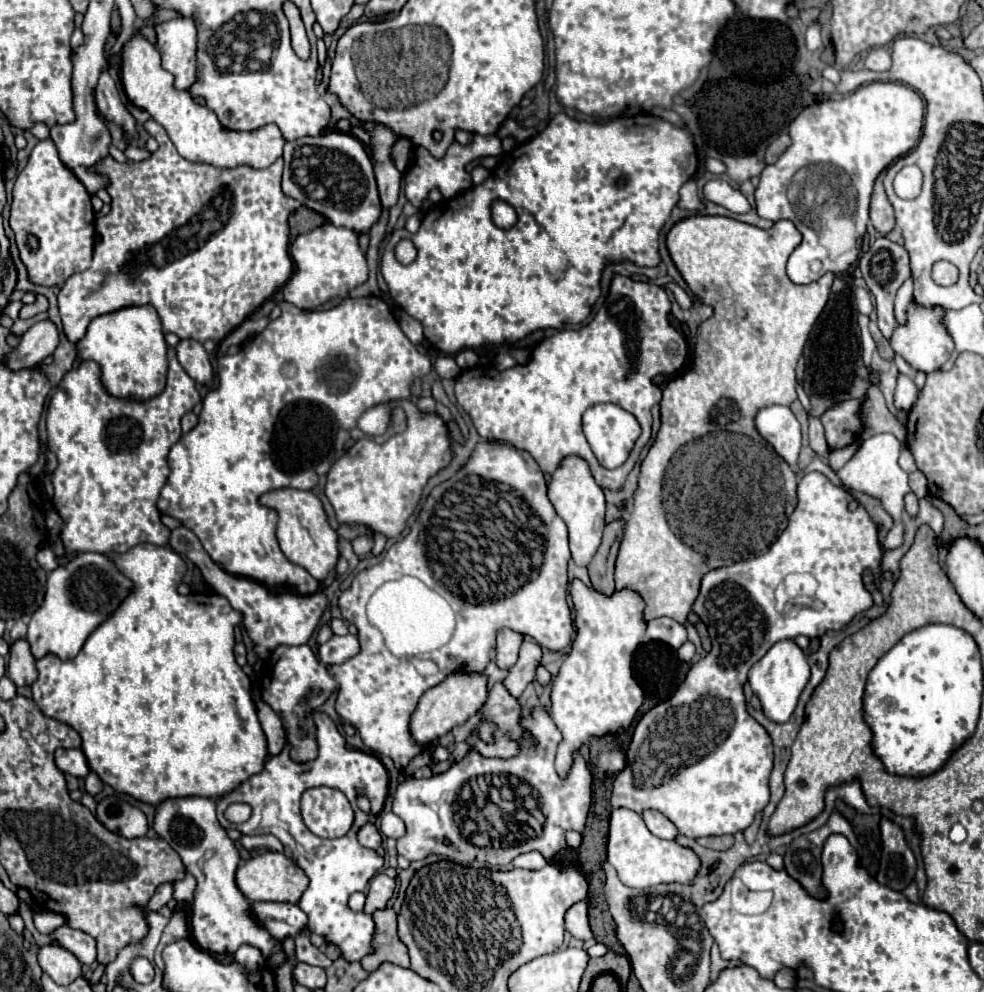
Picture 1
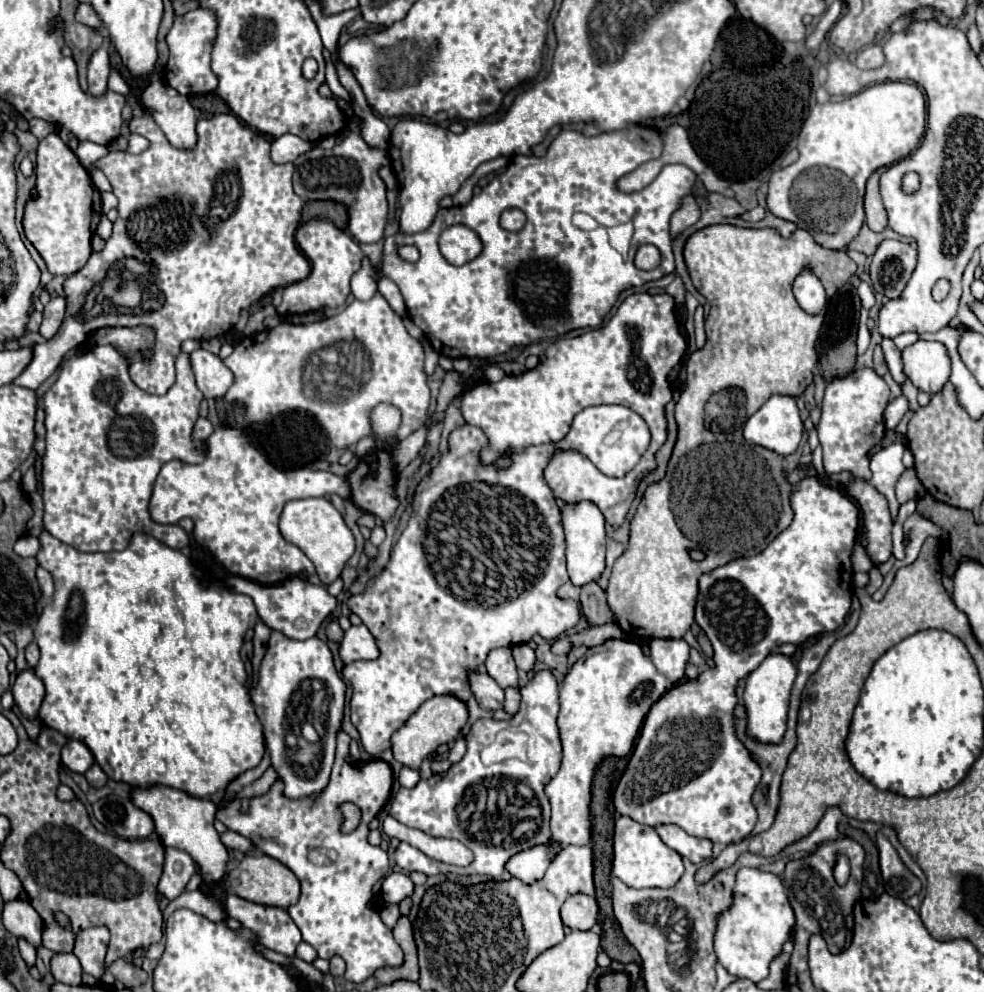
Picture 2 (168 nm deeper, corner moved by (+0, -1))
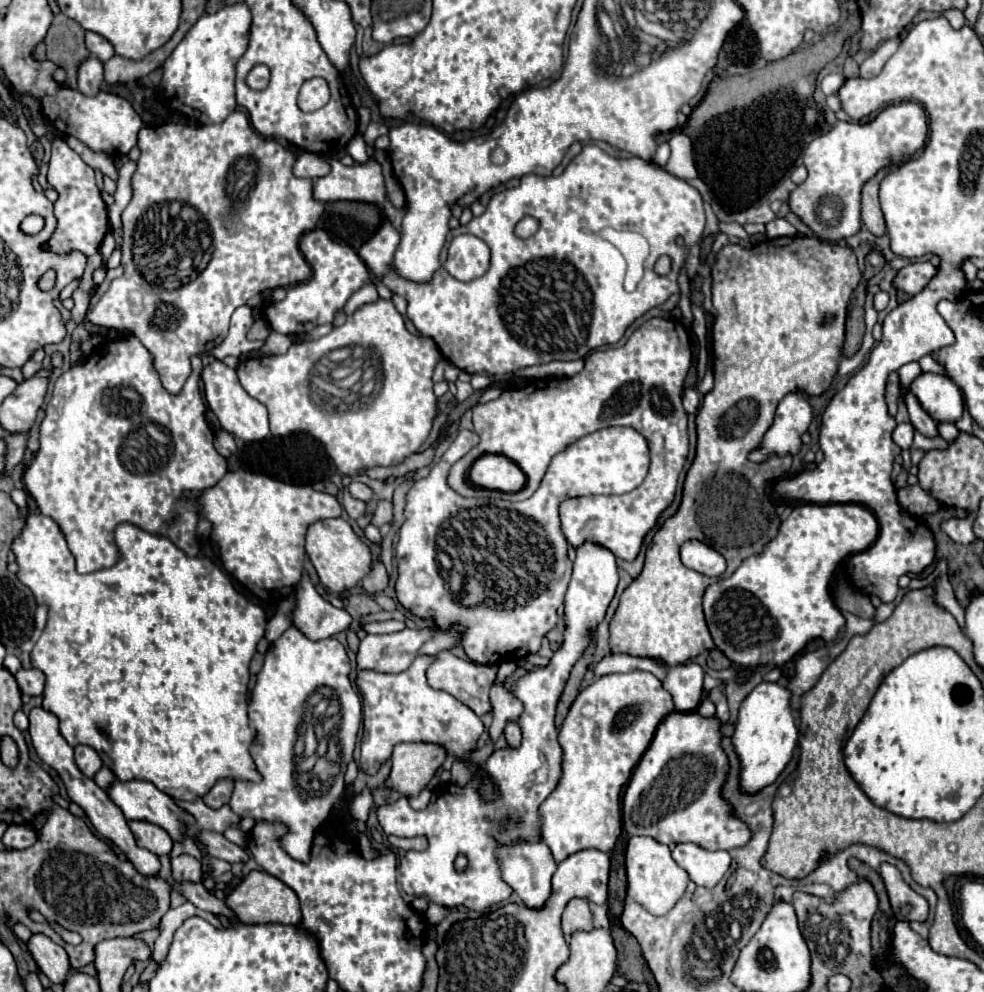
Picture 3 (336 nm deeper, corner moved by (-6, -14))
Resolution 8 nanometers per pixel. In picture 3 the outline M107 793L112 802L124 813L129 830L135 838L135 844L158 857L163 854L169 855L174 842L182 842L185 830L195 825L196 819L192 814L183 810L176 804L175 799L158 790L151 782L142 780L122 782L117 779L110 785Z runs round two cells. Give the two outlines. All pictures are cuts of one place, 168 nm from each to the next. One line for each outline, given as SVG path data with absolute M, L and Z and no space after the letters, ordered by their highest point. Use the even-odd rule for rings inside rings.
M117 779L110 785L107 793L112 802L122 810L126 821L141 820L143 822L150 822L150 824L157 824L168 832L174 842L182 842L185 830L195 825L196 819L194 819L192 814L183 810L181 806L176 804L175 799L172 799L171 796L162 792L162 790L158 790L151 782L142 780L122 782Z
M127 820L127 824L135 838L135 844L140 848L149 850L158 857L170 854L174 841L164 828L141 820Z

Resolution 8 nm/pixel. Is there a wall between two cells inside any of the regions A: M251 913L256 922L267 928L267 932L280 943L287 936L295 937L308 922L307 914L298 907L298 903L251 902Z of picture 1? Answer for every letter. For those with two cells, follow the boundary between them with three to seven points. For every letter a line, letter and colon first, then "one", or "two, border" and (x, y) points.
A: one

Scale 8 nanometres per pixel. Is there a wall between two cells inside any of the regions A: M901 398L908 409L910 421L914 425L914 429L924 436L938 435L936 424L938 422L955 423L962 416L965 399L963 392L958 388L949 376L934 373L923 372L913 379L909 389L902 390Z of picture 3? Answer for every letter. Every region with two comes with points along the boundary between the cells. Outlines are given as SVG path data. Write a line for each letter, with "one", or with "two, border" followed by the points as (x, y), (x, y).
A: two, border (909, 388), (919, 404), (937, 422)

